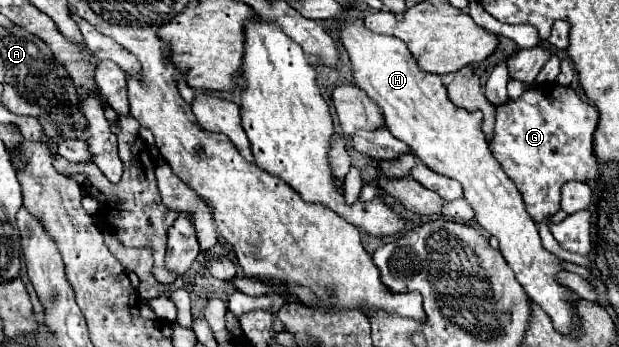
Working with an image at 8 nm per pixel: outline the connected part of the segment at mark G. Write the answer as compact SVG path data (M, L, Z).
M536 84L528 88L520 98L506 100L504 104L498 104L494 108L496 108L496 122L490 140L490 150L494 158L500 162L502 170L518 186L520 194L524 196L526 210L536 222L542 222L560 210L562 184L570 180L598 182L600 160L594 154L594 130L598 126L598 110L592 104L584 102L572 86Z

